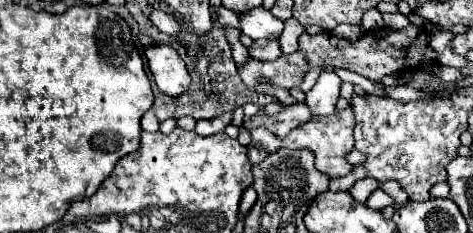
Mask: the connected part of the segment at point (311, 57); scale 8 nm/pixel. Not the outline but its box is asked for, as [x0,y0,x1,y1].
[239,24,435,88]

